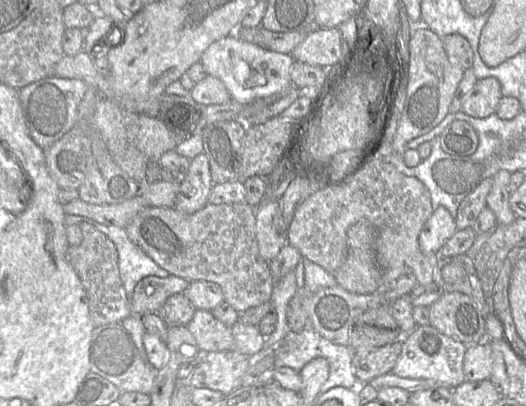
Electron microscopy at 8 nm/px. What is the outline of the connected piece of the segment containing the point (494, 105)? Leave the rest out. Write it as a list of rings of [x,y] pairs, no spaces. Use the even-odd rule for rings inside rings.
[[[495,77],[480,79],[465,97],[461,111],[475,118],[486,118],[496,113],[502,97],[501,84]]]

